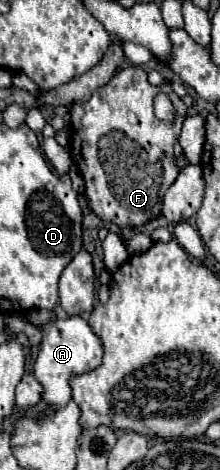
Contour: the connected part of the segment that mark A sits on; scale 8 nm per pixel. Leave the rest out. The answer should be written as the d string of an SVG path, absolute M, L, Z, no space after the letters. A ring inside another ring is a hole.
M80 315L66 317L66 319L56 319L50 321L48 325L42 327L42 343L40 343L40 353L34 363L34 377L42 383L44 387L44 401L50 403L52 407L60 409L70 401L70 385L68 379L72 375L80 375L86 371L96 369L102 363L104 347L100 337L92 331L86 319Z

